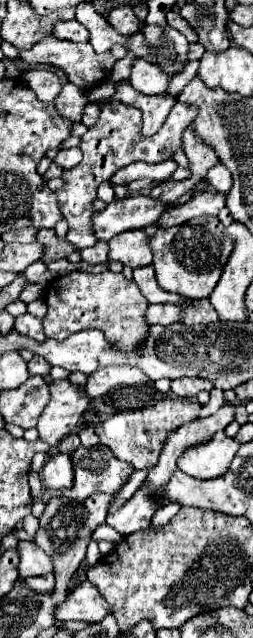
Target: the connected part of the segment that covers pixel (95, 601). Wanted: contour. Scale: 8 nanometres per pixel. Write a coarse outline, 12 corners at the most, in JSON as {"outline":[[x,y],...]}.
{"outline":[[83,580],[57,604],[55,620],[99,622],[111,612]]}

